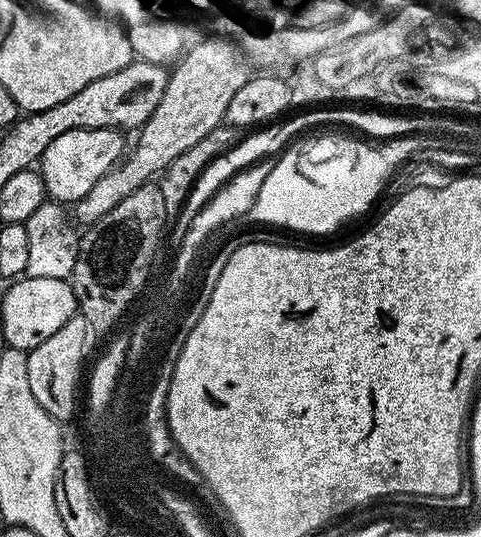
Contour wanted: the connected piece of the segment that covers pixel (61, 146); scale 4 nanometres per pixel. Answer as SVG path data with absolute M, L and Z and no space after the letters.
M76 129L59 135L59 139L47 143L47 151L43 151L39 162L41 181L45 184L46 194L54 202L76 203L111 171L113 166L124 158L127 152L126 134L120 129Z

